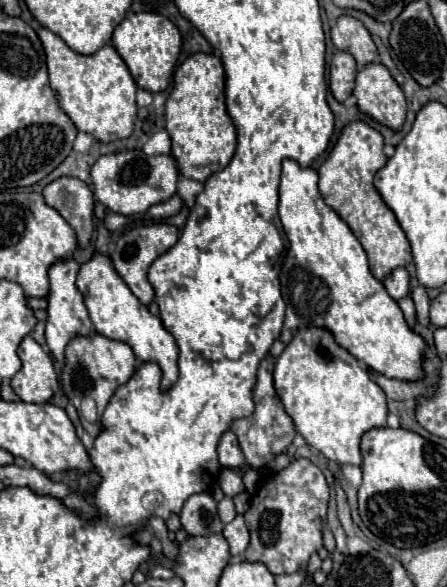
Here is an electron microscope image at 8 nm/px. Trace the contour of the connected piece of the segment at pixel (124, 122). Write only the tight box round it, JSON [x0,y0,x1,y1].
[38,28,138,144]

